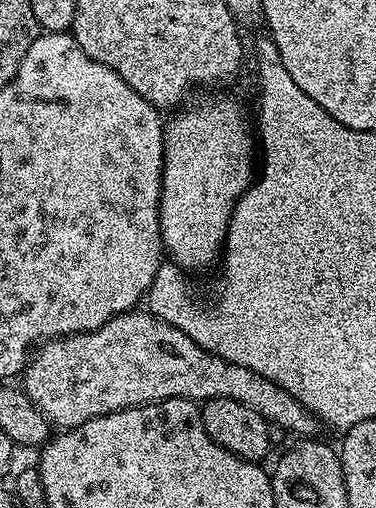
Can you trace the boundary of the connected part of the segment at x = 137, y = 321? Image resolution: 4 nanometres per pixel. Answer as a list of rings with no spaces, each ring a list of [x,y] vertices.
[[[148,310],[124,312],[93,332],[75,332],[71,336],[59,336],[42,343],[26,363],[23,379],[27,398],[50,425],[61,430],[74,428],[91,418],[106,416],[121,408],[136,408],[138,404],[154,404],[157,400],[204,402],[215,398],[235,399],[248,409],[255,410],[270,425],[278,424],[283,431],[294,432],[297,438],[316,437],[317,431],[323,428],[315,413],[307,410],[299,398],[287,394],[283,386],[271,382],[271,378],[263,378],[263,374],[247,370],[247,366],[235,366],[223,357],[203,350],[190,336],[183,334],[183,330],[163,322]]]

